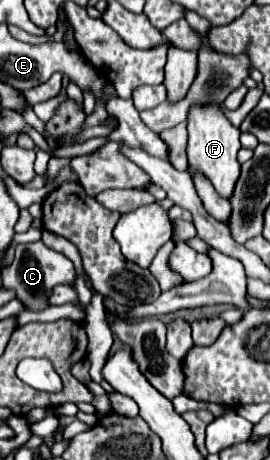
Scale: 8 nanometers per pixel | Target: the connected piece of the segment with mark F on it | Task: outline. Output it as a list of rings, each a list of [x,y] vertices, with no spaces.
[[[209,104],[209,106],[191,106],[187,116],[187,130],[189,130],[189,146],[187,146],[189,172],[191,174],[201,172],[205,178],[209,178],[209,182],[223,198],[229,198],[233,194],[233,186],[241,172],[239,170],[241,164],[237,162],[237,152],[241,148],[239,128],[235,128],[227,120],[219,104]]]

